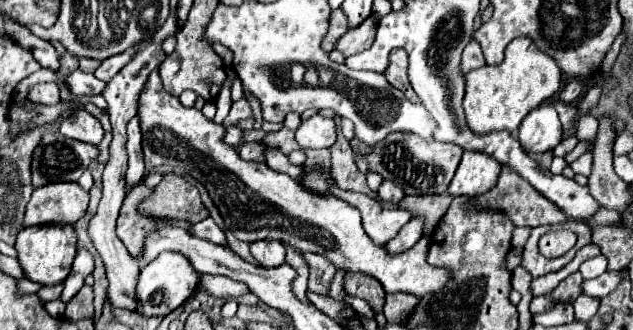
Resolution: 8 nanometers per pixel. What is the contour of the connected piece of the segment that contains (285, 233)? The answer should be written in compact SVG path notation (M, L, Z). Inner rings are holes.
M159 68L149 74L149 80L141 90L137 118L143 134L145 172L163 164L187 168L191 176L207 188L225 220L225 228L239 240L251 244L269 238L289 242L303 254L323 254L337 268L377 278L385 292L407 292L421 298L447 284L449 272L427 264L429 236L423 236L413 248L401 254L391 254L383 246L373 244L361 226L357 208L345 204L337 196L317 196L291 176L271 170L267 164L241 160L235 148L223 144L223 126L207 120L197 108L185 108L179 98L169 96L163 90Z

